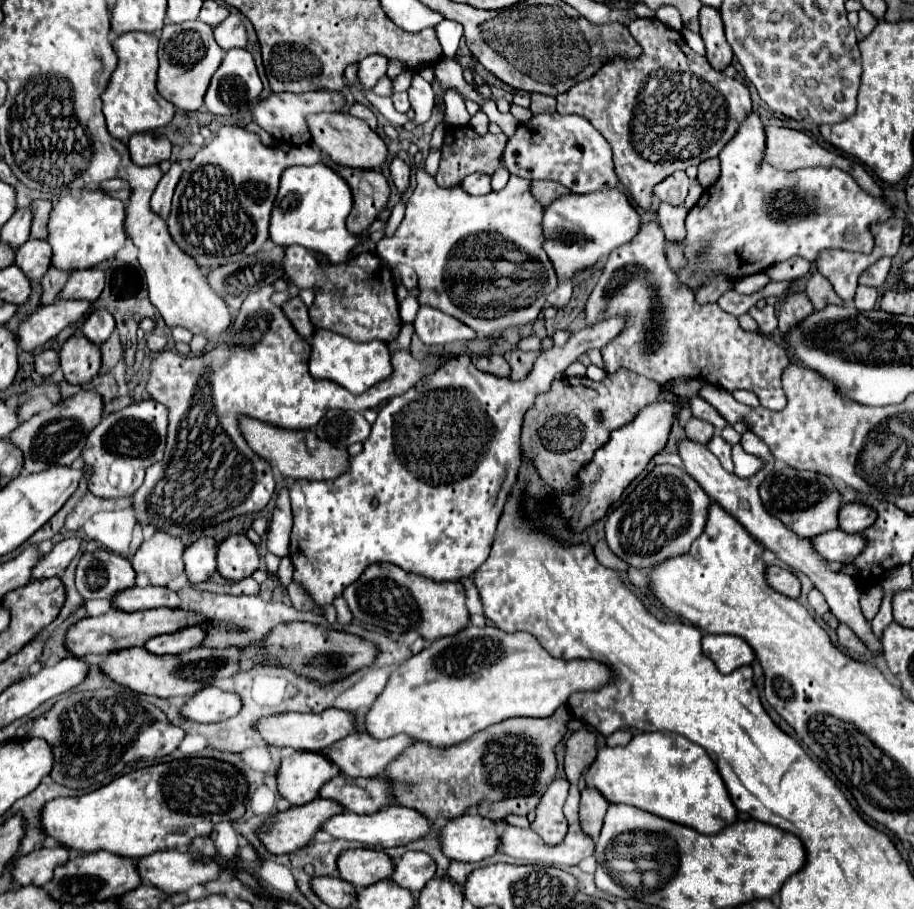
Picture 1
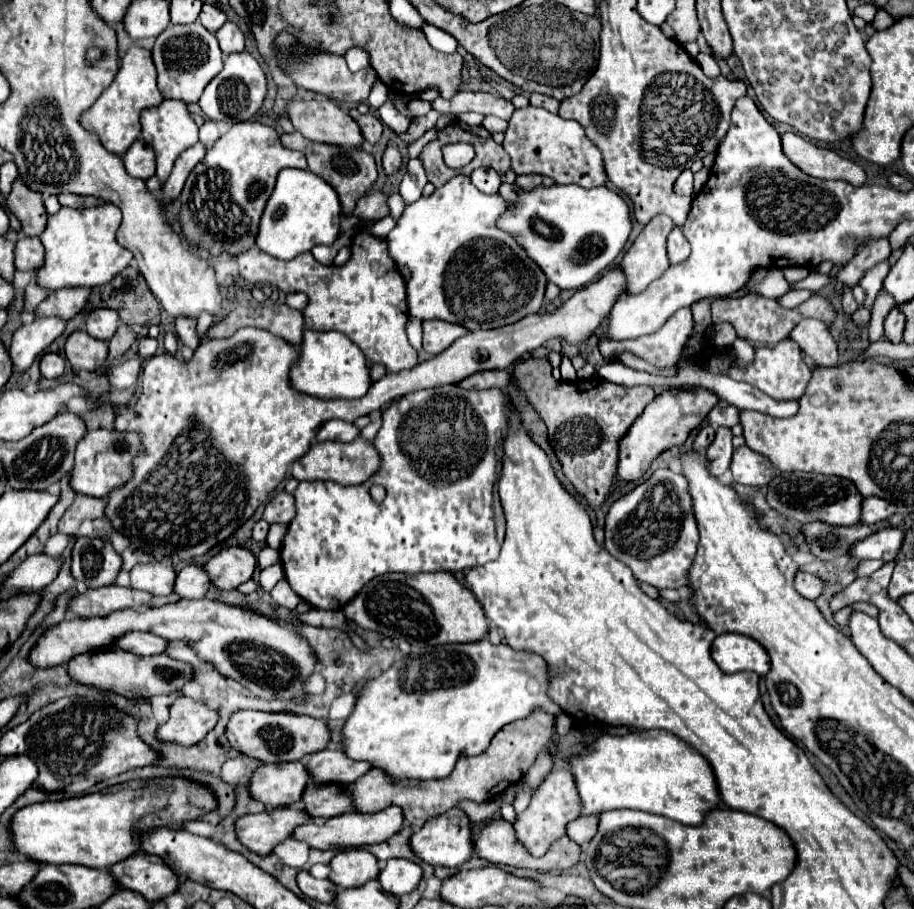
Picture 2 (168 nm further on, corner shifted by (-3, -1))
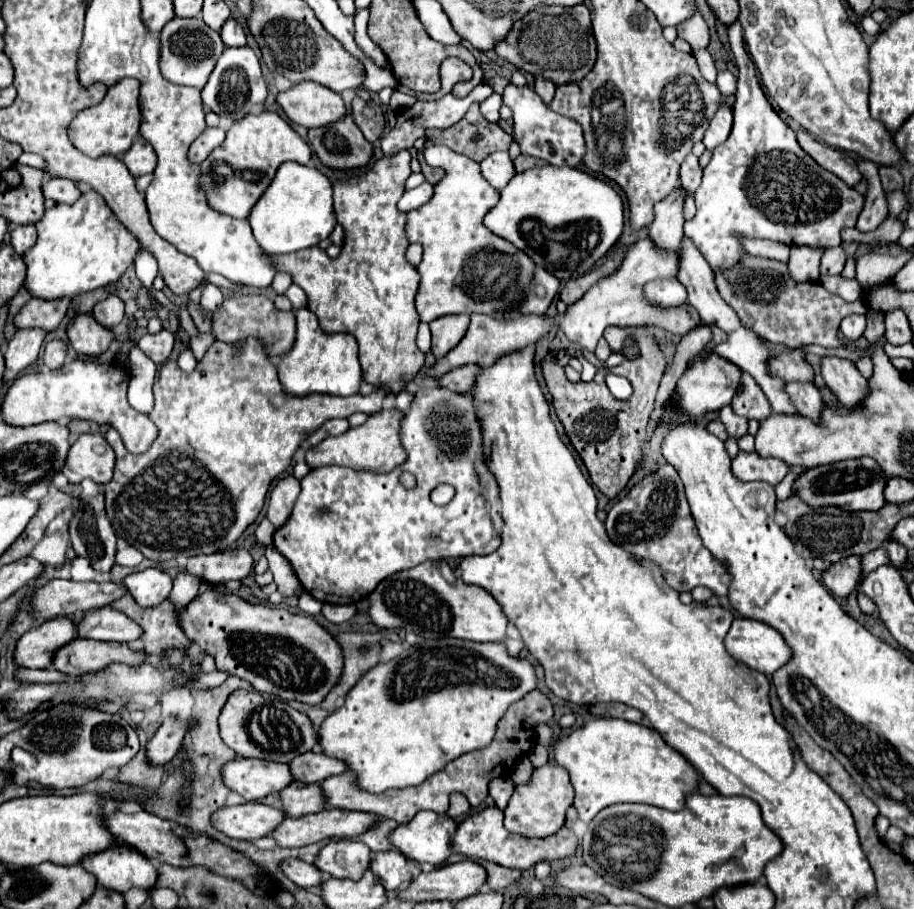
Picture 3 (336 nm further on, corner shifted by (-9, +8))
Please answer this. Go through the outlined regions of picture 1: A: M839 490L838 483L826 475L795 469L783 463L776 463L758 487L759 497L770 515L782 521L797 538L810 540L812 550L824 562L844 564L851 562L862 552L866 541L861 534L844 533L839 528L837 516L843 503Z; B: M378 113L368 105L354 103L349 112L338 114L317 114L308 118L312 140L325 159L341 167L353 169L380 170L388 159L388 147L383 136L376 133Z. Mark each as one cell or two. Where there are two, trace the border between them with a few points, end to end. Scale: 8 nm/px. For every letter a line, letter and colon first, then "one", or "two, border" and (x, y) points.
A: two, border (838, 528), (826, 530), (809, 539)
B: two, border (348, 114), (360, 118), (374, 130)

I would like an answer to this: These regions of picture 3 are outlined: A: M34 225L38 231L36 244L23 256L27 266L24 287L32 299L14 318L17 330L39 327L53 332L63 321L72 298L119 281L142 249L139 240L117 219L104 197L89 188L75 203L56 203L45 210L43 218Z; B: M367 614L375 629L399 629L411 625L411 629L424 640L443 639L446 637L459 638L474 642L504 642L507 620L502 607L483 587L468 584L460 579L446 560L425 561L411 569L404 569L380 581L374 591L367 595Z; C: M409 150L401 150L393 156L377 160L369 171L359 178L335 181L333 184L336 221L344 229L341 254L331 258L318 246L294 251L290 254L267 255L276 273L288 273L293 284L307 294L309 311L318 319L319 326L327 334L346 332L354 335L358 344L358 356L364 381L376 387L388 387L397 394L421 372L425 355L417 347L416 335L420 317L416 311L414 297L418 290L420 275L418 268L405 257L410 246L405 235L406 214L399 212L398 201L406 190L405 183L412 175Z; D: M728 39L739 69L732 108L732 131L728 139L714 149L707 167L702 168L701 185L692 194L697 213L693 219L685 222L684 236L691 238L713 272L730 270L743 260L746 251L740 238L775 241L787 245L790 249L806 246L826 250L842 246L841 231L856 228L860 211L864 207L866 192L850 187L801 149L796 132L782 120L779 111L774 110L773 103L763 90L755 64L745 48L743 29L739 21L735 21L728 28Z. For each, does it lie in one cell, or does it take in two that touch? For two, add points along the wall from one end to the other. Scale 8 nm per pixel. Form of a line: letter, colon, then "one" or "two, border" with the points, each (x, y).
A: two, border (32, 298), (52, 299), (71, 298)
B: one
C: one
D: one

